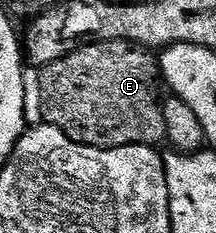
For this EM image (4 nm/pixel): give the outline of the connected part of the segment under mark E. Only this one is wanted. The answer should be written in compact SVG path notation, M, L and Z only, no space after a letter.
M126 39L118 41L106 41L105 43L88 43L85 47L79 47L74 53L54 61L50 65L39 68L42 81L42 113L44 123L50 127L57 127L66 137L70 137L74 143L81 143L87 147L156 147L163 144L166 139L166 117L164 116L165 100L160 99L160 87L162 91L162 76L157 56L147 47L141 47L139 43L130 43Z

